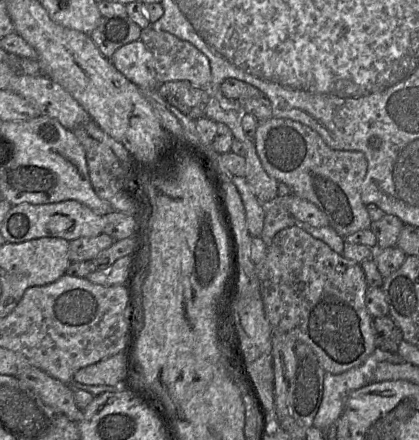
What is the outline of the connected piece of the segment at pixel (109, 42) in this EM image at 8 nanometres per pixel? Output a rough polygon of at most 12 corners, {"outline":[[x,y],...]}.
{"outline":[[128,16],[102,17],[89,35],[110,60],[139,40],[142,30]]}

